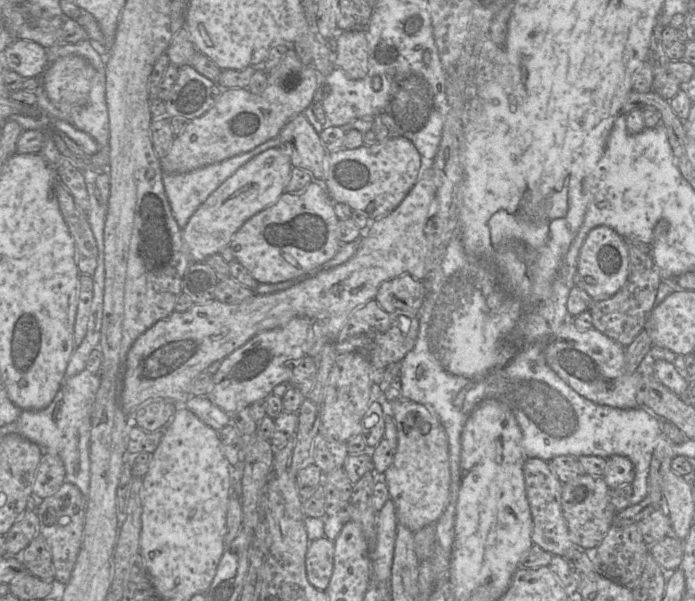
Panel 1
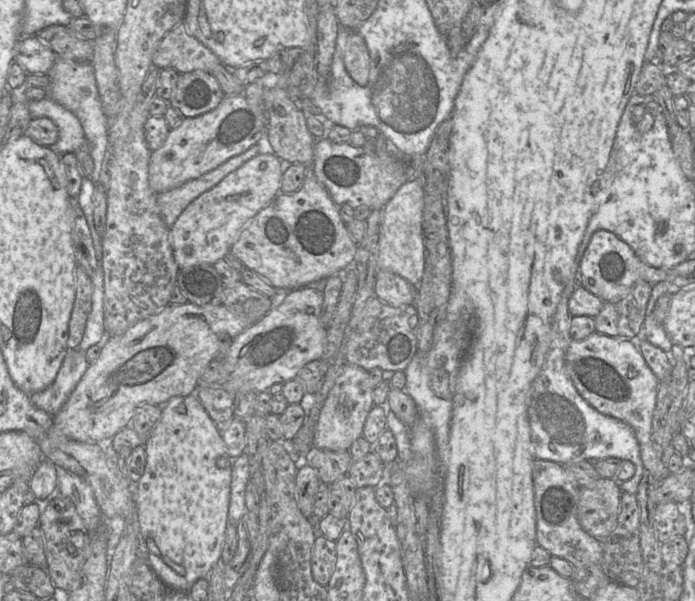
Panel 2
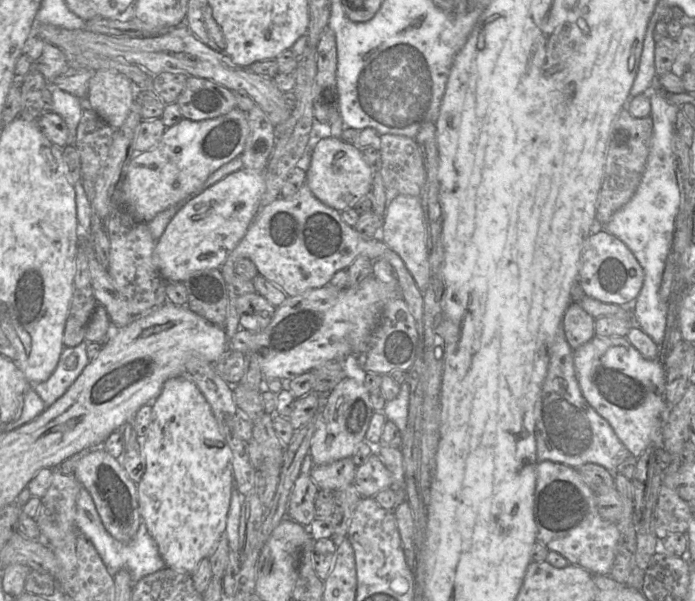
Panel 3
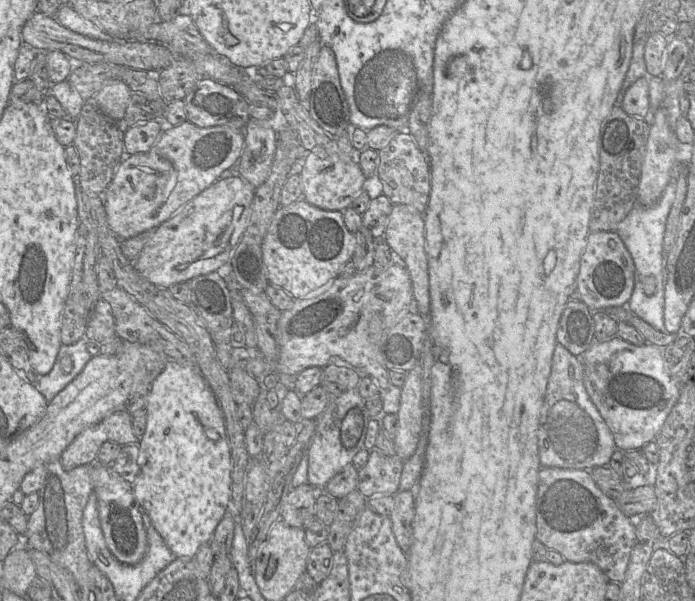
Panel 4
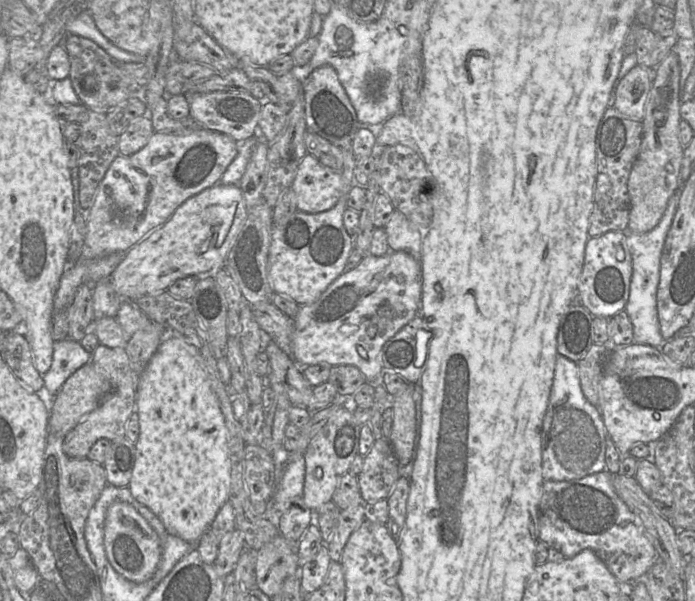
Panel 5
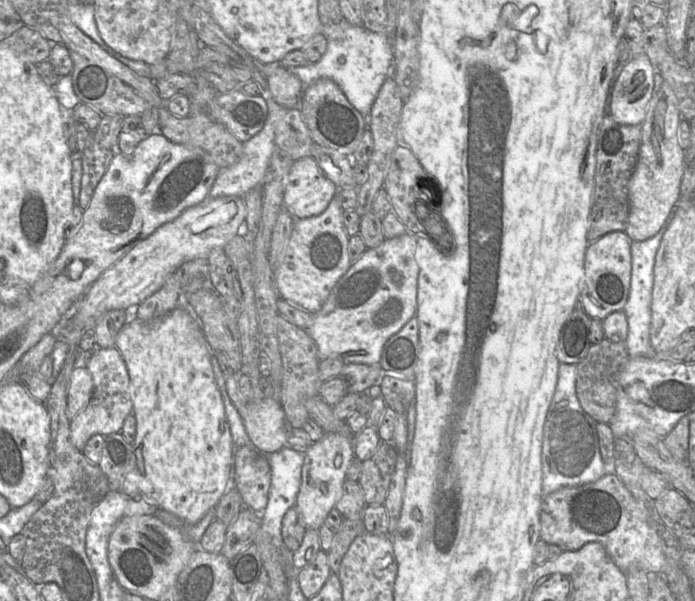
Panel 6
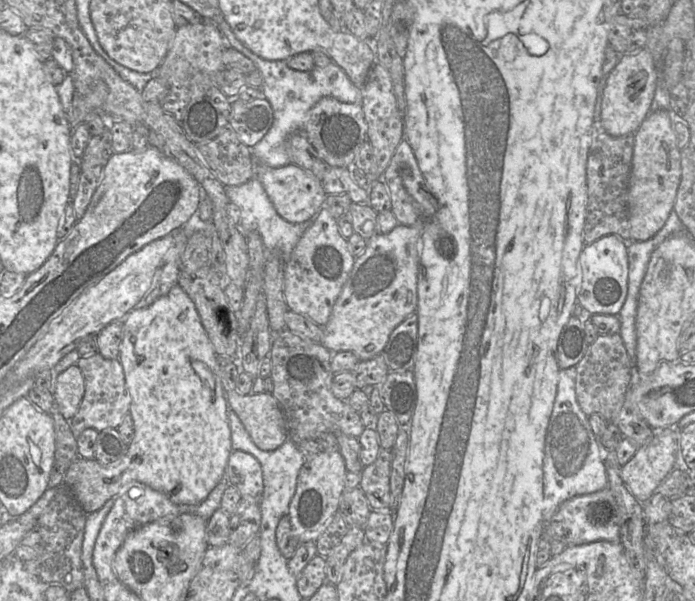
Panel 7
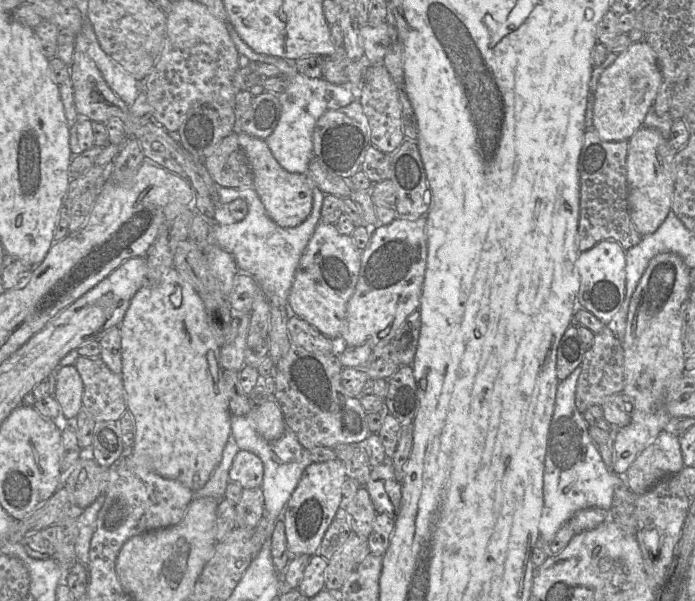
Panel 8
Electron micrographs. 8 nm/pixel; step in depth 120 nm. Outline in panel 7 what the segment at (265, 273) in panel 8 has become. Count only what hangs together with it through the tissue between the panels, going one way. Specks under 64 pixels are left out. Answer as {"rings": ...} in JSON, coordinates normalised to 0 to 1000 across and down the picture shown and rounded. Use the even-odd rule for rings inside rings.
{"rings":[[[363,296],[357,303],[341,309],[324,309],[324,321],[329,336],[340,339],[347,351],[344,379],[351,391],[361,384],[374,389],[384,418],[400,418],[410,434],[416,431],[422,414],[436,388],[447,376],[453,361],[433,371],[417,371],[409,366],[397,353],[376,303]]]}

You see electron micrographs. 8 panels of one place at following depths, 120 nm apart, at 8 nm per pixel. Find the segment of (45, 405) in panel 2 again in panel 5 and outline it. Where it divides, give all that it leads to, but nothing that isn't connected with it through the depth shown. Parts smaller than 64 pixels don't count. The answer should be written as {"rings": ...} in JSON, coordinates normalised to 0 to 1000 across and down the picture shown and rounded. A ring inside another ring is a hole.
{"rings":[[[101,562],[78,567],[75,606],[62,624],[62,654],[69,661],[78,661],[94,634],[131,597],[132,589],[125,586],[115,569]]]}

